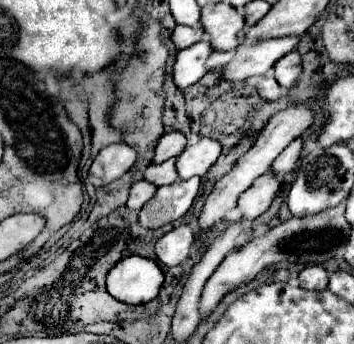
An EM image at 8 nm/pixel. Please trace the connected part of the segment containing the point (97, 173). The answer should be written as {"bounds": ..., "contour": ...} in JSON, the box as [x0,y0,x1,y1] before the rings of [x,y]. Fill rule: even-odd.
{"bounds":[89,144,135,188],"contour":[[[111,144],[103,148],[89,168],[89,182],[99,188],[121,178],[135,162],[135,150],[127,144]]]}

